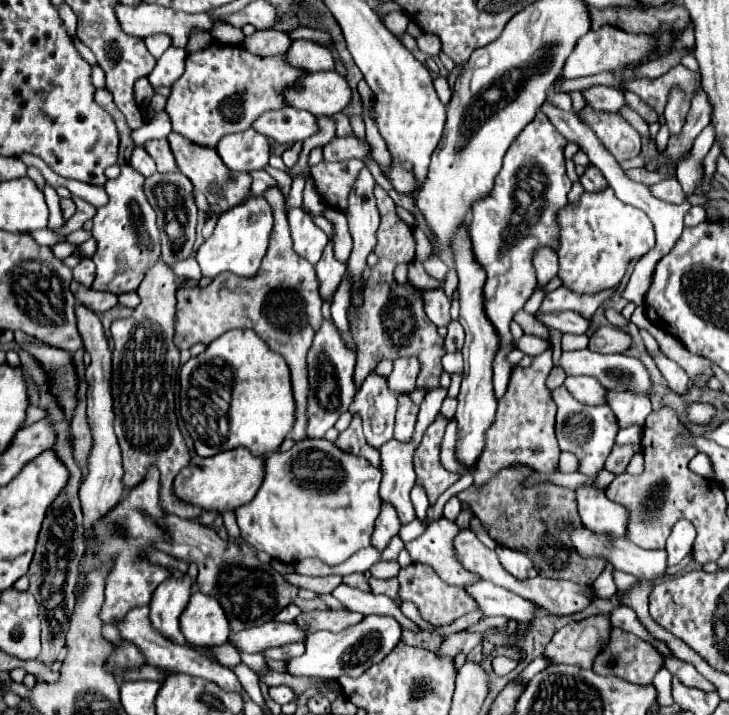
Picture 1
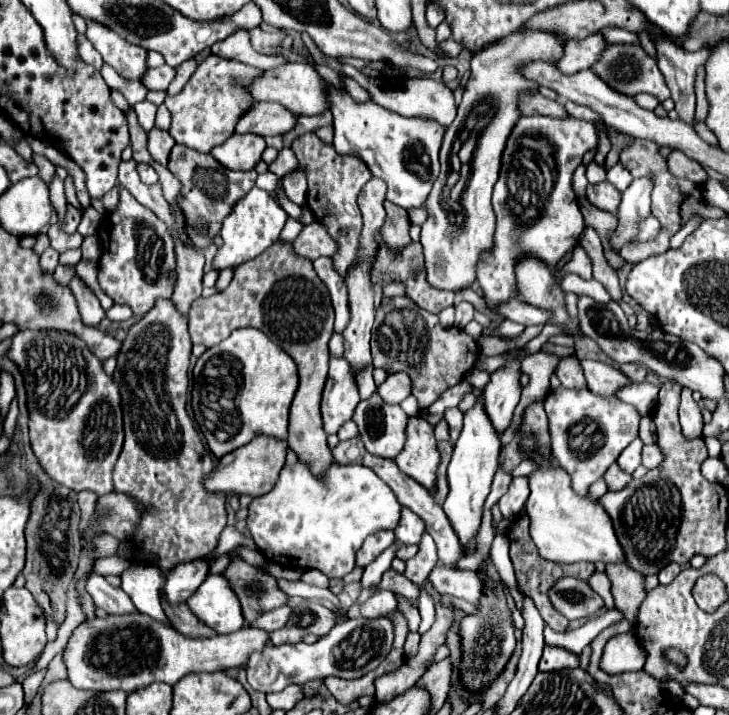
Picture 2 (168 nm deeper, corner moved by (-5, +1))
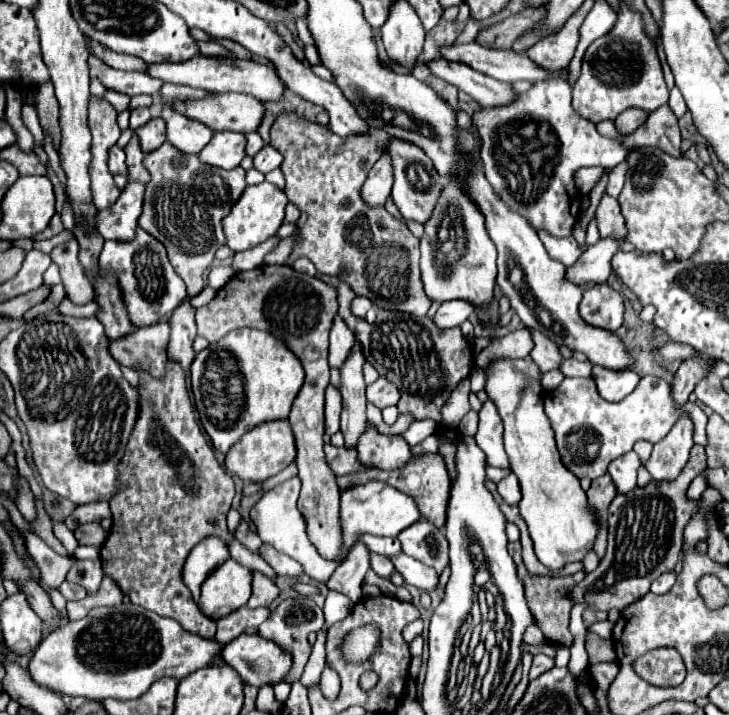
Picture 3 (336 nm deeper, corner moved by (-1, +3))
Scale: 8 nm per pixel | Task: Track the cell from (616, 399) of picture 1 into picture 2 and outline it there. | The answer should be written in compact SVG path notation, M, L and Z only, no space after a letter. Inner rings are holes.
M582 361L582 371L588 389L596 395L614 395L622 385L630 383L630 379L620 369L600 361Z

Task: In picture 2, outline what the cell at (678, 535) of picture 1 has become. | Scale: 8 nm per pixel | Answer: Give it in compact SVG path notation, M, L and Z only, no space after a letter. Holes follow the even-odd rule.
M670 563L668 567L664 567L660 573L658 573L658 581L662 583L662 585L668 585L668 583L672 583L674 581L674 577L680 573L680 565L678 563Z

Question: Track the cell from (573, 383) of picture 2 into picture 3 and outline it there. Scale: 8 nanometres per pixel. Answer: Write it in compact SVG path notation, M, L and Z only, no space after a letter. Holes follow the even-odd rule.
M532 331L532 337L534 337L534 349L530 351L530 357L540 367L540 371L546 373L552 369L560 369L562 355L558 351L558 345L554 341L546 339L546 335L542 335L538 331Z

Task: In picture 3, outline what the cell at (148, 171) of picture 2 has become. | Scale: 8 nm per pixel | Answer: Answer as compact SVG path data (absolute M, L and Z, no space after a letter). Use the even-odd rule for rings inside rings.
M130 181L122 189L118 201L110 209L102 209L96 215L96 229L104 239L126 241L134 237L138 217L142 215L146 183Z

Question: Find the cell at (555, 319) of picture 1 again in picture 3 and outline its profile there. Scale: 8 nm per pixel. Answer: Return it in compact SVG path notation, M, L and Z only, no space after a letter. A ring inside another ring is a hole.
M462 299L456 301L446 301L440 305L438 313L434 315L434 323L438 323L438 327L456 327L462 325L474 311L474 305Z

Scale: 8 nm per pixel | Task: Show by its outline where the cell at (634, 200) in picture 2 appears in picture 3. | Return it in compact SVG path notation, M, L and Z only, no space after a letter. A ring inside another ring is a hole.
M600 239L596 245L588 247L582 257L572 265L566 275L572 283L584 285L586 281L604 283L612 273L612 257L618 253L620 241L618 239Z

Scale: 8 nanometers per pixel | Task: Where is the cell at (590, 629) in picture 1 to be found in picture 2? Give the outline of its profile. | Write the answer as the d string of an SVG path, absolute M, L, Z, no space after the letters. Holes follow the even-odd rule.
M544 647L544 655L540 659L540 671L558 671L566 667L578 667L578 657L560 647Z

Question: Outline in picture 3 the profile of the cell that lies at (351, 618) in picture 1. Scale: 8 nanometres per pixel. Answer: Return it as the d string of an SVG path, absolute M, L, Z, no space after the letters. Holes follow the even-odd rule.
M298 597L298 599L286 599L282 601L270 615L270 619L266 619L266 623L262 623L262 627L258 627L258 633L266 639L272 639L274 643L278 643L284 651L290 651L290 655L294 655L294 671L290 671L290 679L286 679L288 683L294 683L300 679L302 669L310 657L310 643L308 643L308 635L316 633L320 627L324 625L324 613L322 609L306 599L306 597Z

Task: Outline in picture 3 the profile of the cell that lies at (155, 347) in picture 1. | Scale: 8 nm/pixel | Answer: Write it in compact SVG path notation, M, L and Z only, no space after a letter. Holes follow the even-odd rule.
M166 361L164 377L156 379L146 369L134 367L140 377L140 385L134 387L138 391L138 421L126 445L126 453L118 463L118 493L110 499L114 525L106 543L100 549L104 575L110 575L120 589L130 597L134 605L140 605L148 611L158 613L160 617L170 617L182 623L186 631L194 631L196 635L214 637L216 623L200 613L190 591L180 579L182 563L186 555L198 545L198 541L214 535L222 539L226 545L232 543L232 535L226 529L226 513L230 509L234 497L234 481L224 473L220 463L216 461L204 433L200 433L200 425L196 423L194 407L190 403L186 373L176 361Z

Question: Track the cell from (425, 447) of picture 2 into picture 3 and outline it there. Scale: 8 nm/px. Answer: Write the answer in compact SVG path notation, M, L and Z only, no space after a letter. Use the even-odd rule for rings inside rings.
M422 453L422 455L414 455L412 459L408 459L408 463L400 469L394 469L394 471L376 471L376 475L368 475L366 473L356 473L356 475L344 475L340 477L338 481L338 487L344 489L344 487L350 487L350 485L356 485L356 483L362 483L366 479L380 479L392 487L396 487L398 491L404 491L406 495L410 495L418 509L420 509L420 515L434 523L436 527L444 527L446 523L446 499L450 495L450 473L448 473L448 467L444 463L444 457L440 453Z

